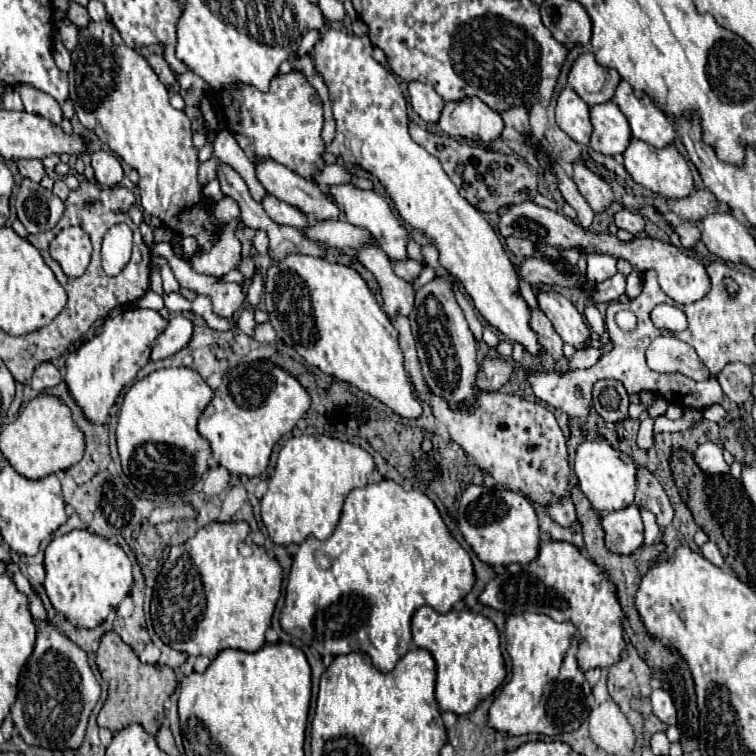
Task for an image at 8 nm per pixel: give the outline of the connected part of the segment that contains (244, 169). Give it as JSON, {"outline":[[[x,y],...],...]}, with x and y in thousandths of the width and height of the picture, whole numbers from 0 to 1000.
{"outline":[[[291,172],[286,177],[286,185],[283,185],[283,206],[291,212],[291,214],[299,214],[304,217],[325,241],[328,251],[333,254],[333,262],[336,265],[347,265],[352,251],[349,246],[339,238],[339,222],[336,217],[328,212],[328,206],[323,204],[323,198],[315,193],[312,183],[302,175],[302,172]]]}

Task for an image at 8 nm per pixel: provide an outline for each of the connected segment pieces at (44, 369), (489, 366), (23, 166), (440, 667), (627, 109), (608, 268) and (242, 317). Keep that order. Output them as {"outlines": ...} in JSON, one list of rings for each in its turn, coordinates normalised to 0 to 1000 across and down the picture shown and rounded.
{"outlines":[[[[56,479],[45,489],[45,497],[40,503],[40,511],[45,516],[50,516],[50,519],[58,519],[58,516],[71,513],[79,503],[82,503],[82,497],[79,497],[77,487],[71,481],[66,481],[66,479]]],[[[643,471],[635,479],[635,492],[630,495],[630,513],[638,519],[653,519],[661,516],[677,497],[677,479],[664,474],[648,474]]],[[[24,212],[24,225],[32,235],[40,235],[42,241],[53,241],[56,233],[61,230],[58,228],[58,217],[56,212]]],[[[569,802],[553,804],[545,815],[545,844],[553,857],[569,860],[577,873],[577,926],[585,942],[624,942],[669,897],[661,841],[653,823],[619,804],[595,807],[590,812],[582,812]]],[[[820,106],[810,135],[817,138],[823,151],[828,153],[841,185],[878,196],[886,193],[894,183],[894,169],[878,153],[878,148],[873,148],[860,130],[841,130],[836,114],[828,106]]],[[[778,336],[778,370],[799,373],[815,362],[815,341],[802,336]]],[[[323,407],[323,410],[317,410],[317,415],[315,415],[315,426],[312,426],[312,431],[323,439],[323,442],[333,442],[333,437],[336,437],[336,431],[339,431],[339,426],[336,426],[336,415],[333,415],[333,410],[328,410],[328,407]]]]}

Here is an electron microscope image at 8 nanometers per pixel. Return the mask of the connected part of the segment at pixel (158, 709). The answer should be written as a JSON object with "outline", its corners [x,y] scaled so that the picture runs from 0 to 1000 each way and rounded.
{"outline":[[[140,836],[127,862],[127,881],[143,902],[143,923],[130,944],[130,960],[156,968],[177,955],[188,958],[196,971],[206,971],[217,952],[217,929],[233,913],[233,892],[222,881],[188,878],[175,857],[153,839]]]}

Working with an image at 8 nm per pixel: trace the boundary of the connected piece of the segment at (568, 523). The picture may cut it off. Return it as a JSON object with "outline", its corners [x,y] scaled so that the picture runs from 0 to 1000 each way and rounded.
{"outline":[[[754,656],[746,659],[743,664],[735,664],[735,667],[725,669],[725,680],[735,693],[741,693],[746,698],[757,698],[765,690],[762,675],[759,675],[759,667],[757,667]]]}

